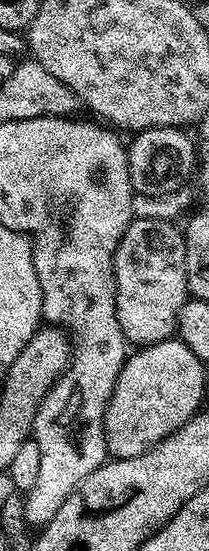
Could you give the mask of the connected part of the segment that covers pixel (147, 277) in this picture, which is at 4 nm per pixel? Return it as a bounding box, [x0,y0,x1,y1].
[113,217,191,347]

